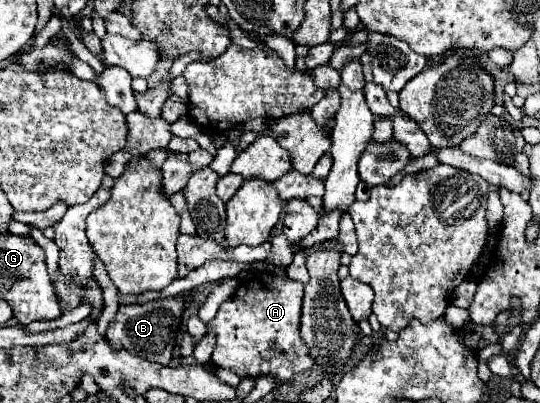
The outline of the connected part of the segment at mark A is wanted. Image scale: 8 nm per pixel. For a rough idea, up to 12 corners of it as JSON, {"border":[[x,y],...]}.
{"border":[[255,272],[207,322],[211,362],[279,384],[309,370],[303,284]]}

